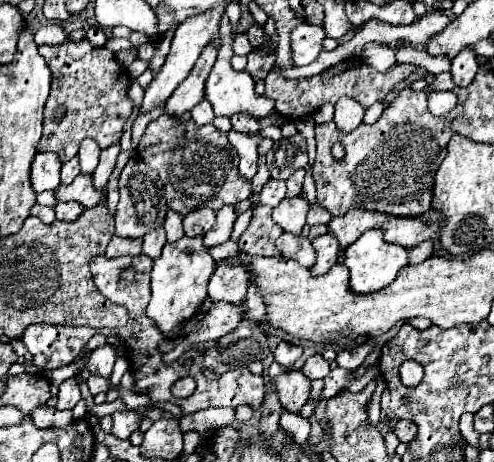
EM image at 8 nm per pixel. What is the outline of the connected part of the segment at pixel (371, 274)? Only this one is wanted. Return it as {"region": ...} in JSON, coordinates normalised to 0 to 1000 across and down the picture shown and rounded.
{"region":[[[749,496],[737,509],[729,509],[725,522],[717,522],[700,539],[696,574],[709,582],[704,617],[713,621],[713,634],[761,634],[761,630],[777,626],[781,617],[789,617],[802,604],[806,587],[826,569],[826,539],[781,526],[773,513],[777,513],[773,496]]]}

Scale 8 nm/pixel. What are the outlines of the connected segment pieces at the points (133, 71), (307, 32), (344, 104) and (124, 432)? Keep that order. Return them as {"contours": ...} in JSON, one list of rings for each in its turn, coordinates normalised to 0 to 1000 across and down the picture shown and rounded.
{"contours":[[[[275,128],[265,141],[257,145],[257,158],[265,173],[273,173],[289,156],[302,147],[302,136],[287,128]]],[[[607,50],[587,84],[591,84],[591,132],[595,145],[611,145],[611,141],[628,141],[648,106],[652,106],[652,89],[656,89],[656,63],[640,58],[640,54],[623,54],[623,50]]],[[[688,210],[688,219],[680,223],[676,266],[692,288],[709,288],[713,279],[721,279],[733,266],[733,253],[737,253],[737,232],[729,232],[709,210]]],[[[239,890],[227,898],[227,911],[231,911],[227,942],[235,942],[239,950],[259,950],[263,937],[279,929],[287,903],[271,890]]]]}

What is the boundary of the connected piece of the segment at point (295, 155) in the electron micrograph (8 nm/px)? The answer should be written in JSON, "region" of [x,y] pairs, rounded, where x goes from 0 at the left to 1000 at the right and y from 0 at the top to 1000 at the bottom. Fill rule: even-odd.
{"region":[[[611,292],[587,297],[579,314],[571,305],[559,305],[551,327],[538,335],[538,353],[555,387],[579,392],[599,366],[623,357],[619,305],[611,301]]]}

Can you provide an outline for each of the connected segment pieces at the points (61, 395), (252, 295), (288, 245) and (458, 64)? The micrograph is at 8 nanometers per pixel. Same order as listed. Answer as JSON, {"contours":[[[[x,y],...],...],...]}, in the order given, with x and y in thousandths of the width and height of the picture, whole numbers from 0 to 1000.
{"contours":[[[[134,820],[130,829],[121,829],[121,846],[117,846],[117,877],[113,885],[130,890],[130,885],[150,885],[150,877],[162,868],[162,838],[158,825]]],[[[504,617],[498,634],[498,660],[502,673],[492,693],[534,695],[538,662],[534,660],[532,643],[526,639],[522,623],[516,617]]],[[[571,504],[563,517],[555,517],[555,535],[559,535],[563,552],[571,552],[575,561],[595,561],[595,565],[603,565],[615,578],[636,574],[636,561],[640,561],[636,535],[611,509]]],[[[939,106],[931,110],[919,128],[915,128],[915,149],[911,149],[911,162],[915,162],[915,175],[927,184],[927,188],[947,188],[955,180],[955,167],[964,162],[968,154],[968,128],[960,119],[955,106]]]]}

